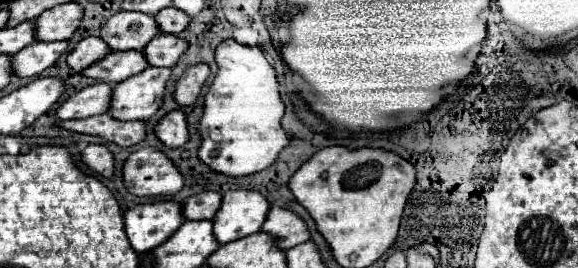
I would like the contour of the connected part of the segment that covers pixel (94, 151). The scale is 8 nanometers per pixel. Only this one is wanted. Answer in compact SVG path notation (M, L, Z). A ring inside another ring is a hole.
M88 145L80 153L80 161L104 179L110 179L114 175L114 157L104 145Z

